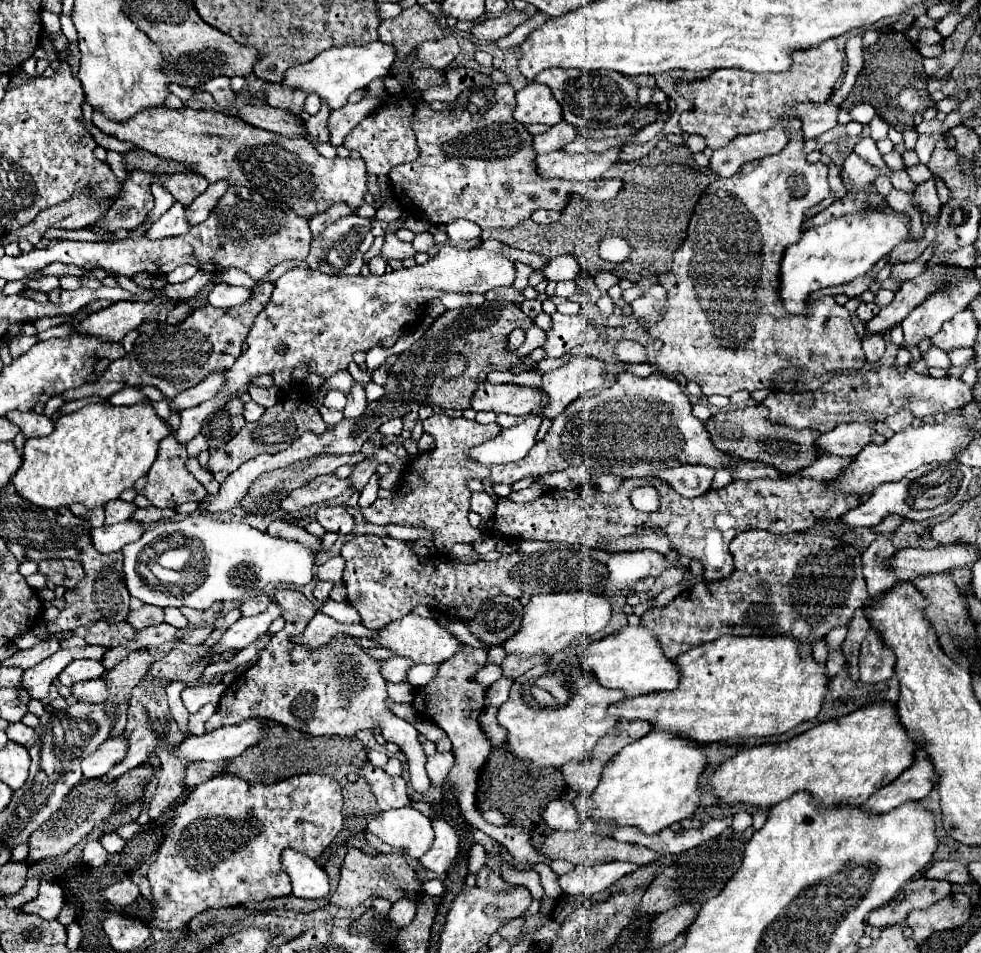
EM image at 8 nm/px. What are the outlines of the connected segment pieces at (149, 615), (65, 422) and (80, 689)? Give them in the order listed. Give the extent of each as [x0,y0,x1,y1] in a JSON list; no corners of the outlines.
[[126,606,164,630],[14,402,174,508],[72,678,108,704]]

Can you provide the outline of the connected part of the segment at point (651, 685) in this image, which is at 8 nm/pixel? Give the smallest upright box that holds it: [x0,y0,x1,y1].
[580,626,678,696]

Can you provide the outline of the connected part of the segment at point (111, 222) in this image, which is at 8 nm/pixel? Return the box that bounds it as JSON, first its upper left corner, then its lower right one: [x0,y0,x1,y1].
[96,170,154,234]

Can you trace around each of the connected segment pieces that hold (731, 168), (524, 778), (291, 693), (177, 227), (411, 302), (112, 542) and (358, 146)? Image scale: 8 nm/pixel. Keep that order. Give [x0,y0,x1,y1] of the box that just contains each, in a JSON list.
[[710,118,790,178],[476,744,568,849],[206,590,430,792],[146,202,192,240],[174,244,516,446],[90,520,144,554],[344,94,418,176]]

